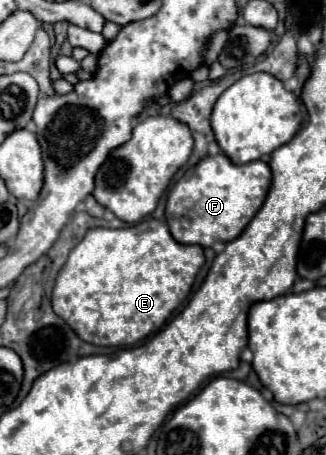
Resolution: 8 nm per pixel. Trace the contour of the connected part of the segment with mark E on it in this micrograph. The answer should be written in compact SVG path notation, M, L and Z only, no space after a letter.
M143 219L125 229L95 227L69 253L67 263L57 275L51 305L83 341L101 347L131 347L163 327L169 315L187 299L203 263L203 247L177 243L163 221Z

